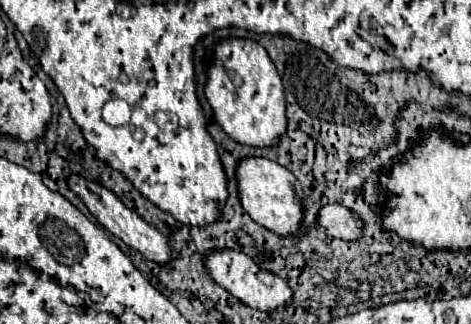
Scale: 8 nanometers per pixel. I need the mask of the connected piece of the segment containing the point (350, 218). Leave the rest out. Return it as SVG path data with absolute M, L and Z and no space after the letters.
M328 204L318 210L318 224L324 228L328 236L342 240L356 240L362 232L362 222L354 212L344 208L342 204Z

